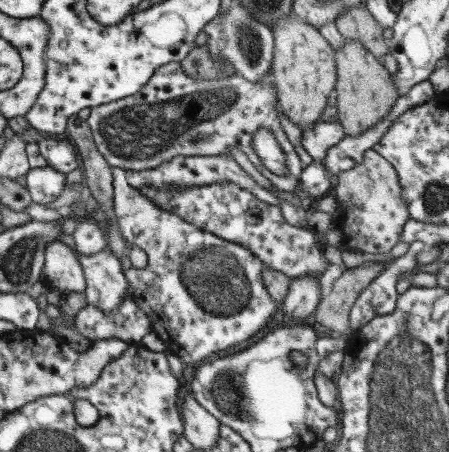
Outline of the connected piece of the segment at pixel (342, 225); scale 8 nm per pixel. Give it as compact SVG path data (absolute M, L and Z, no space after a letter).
M372 148L364 152L362 162L354 168L340 172L334 176L332 196L336 198L336 212L332 220L332 228L326 234L328 246L348 246L354 250L362 250L368 254L388 254L392 246L398 244L404 224L408 218L406 202L400 196L402 188L398 182L396 170Z

